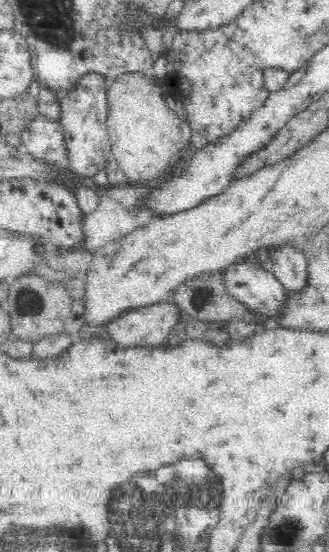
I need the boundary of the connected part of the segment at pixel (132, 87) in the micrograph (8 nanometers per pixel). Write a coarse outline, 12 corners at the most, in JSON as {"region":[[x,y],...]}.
{"region":[[144,72],[106,86],[111,156],[159,181],[181,157],[180,119]]}

